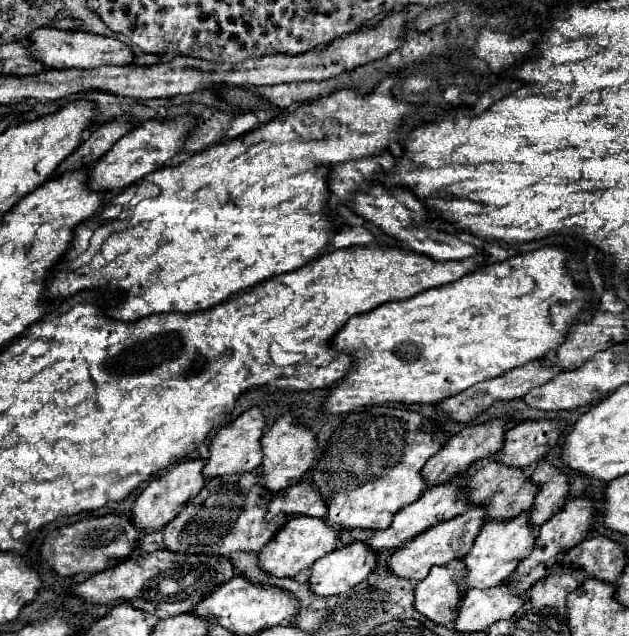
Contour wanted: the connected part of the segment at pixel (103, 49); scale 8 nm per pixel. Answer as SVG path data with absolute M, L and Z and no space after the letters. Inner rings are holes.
M42 27L36 33L32 33L30 41L32 41L34 57L42 59L48 69L66 69L66 67L94 69L104 65L132 65L136 59L134 51L122 41L104 35L86 33L86 31L58 31L52 27Z

